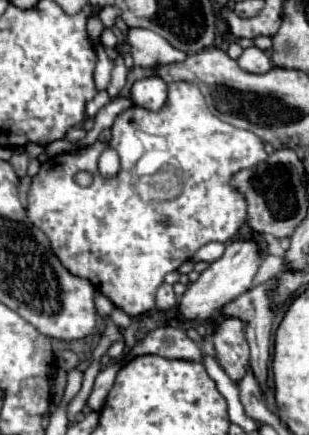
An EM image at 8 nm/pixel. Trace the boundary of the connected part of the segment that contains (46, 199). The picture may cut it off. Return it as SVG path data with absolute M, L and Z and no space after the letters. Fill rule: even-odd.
M173 82L169 84L168 95L167 104L159 112L133 106L117 116L112 126L115 132L111 146L117 150L117 154L125 154L125 158L121 158L121 170L117 176L103 178L99 174L97 160L103 148L97 140L93 146L69 150L43 162L37 176L33 176L27 194L27 216L39 230L47 234L51 248L61 264L71 274L89 278L95 288L99 288L115 306L125 310L129 316L149 312L155 306L155 292L163 284L165 274L177 270L185 260L191 260L191 256L201 246L215 240L227 242L239 232L239 224L245 224L247 206L241 194L229 186L229 178L243 168L253 168L265 162L267 158L261 138L249 130L235 128L213 116L207 110L205 98L197 86L189 82ZM151 148L157 152L157 156L167 158L165 164L177 164L181 168L185 190L181 190L173 202L145 202L143 198L137 198L137 190L133 190L133 154L145 154ZM81 170L93 174L93 184L87 188L75 184L75 174Z

